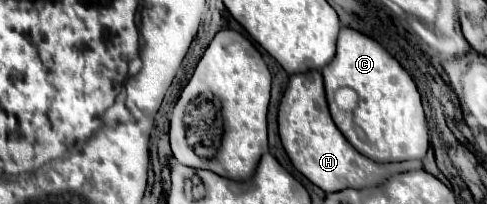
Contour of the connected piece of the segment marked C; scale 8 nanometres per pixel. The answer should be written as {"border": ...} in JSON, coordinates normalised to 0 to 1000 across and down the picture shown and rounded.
{"border":[[[698,137],[690,275],[678,314],[669,314],[669,333],[661,333],[661,373],[678,559],[698,647],[739,755],[772,794],[862,784],[875,765],[883,725],[883,657],[854,412],[817,294],[772,196],[723,137]]]}

